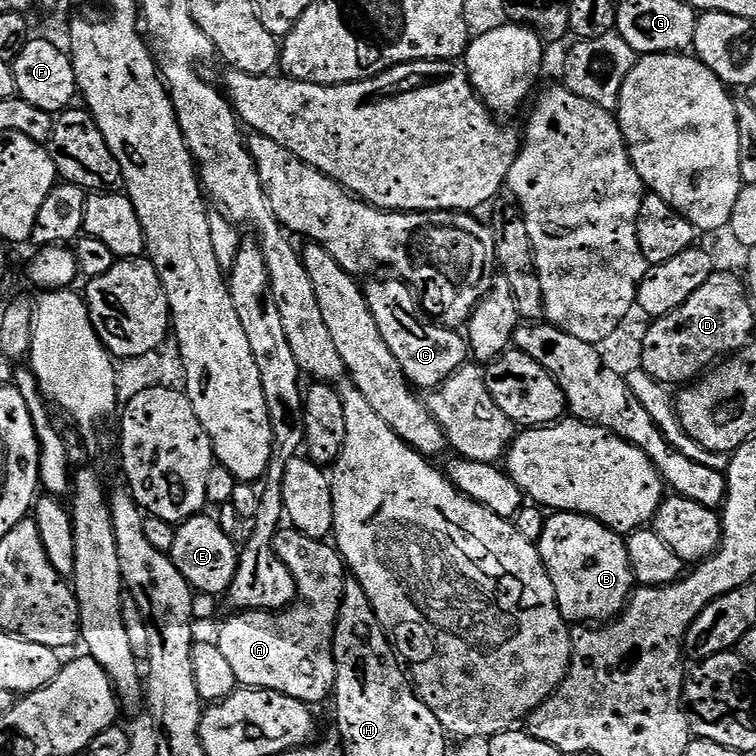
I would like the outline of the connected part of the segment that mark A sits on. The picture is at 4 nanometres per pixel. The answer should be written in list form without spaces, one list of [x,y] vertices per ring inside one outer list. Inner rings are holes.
[[[291,526],[281,527],[276,533],[272,548],[286,562],[290,574],[296,579],[297,601],[290,608],[278,612],[240,612],[220,628],[218,643],[222,655],[234,669],[237,685],[246,688],[265,688],[290,698],[298,698],[303,704],[317,706],[333,695],[336,686],[336,659],[332,653],[332,639],[336,636],[336,620],[344,597],[346,565],[344,557],[331,543],[315,540]]]

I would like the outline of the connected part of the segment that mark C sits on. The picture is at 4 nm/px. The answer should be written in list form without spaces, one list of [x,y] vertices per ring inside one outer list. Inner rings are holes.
[[[400,278],[391,279],[376,280],[367,285],[370,314],[374,314],[382,342],[386,342],[386,346],[390,346],[390,354],[398,358],[398,366],[404,371],[409,384],[417,389],[435,390],[464,367],[470,356],[467,339],[459,331],[442,328],[429,320],[411,283]]]

